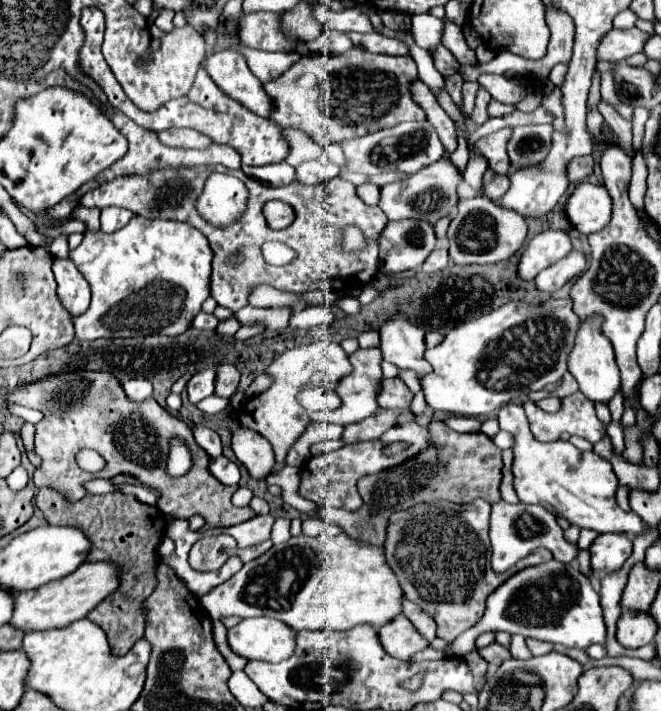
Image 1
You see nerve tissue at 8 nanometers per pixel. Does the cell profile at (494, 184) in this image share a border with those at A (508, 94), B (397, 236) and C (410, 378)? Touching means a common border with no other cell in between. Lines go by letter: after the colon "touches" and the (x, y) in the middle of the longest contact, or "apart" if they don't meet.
A: apart
B: apart
C: apart

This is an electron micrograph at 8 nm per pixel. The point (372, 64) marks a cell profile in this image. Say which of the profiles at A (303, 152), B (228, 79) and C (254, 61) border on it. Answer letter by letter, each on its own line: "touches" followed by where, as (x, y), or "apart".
A: touches (305, 132)
B: touches (269, 99)
C: touches (284, 72)

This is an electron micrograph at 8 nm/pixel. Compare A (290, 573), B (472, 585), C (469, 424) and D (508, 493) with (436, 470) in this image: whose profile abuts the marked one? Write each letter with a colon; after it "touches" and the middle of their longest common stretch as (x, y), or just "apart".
A: touches (360, 541)
B: touches (431, 501)
C: touches (458, 431)
D: touches (501, 475)

